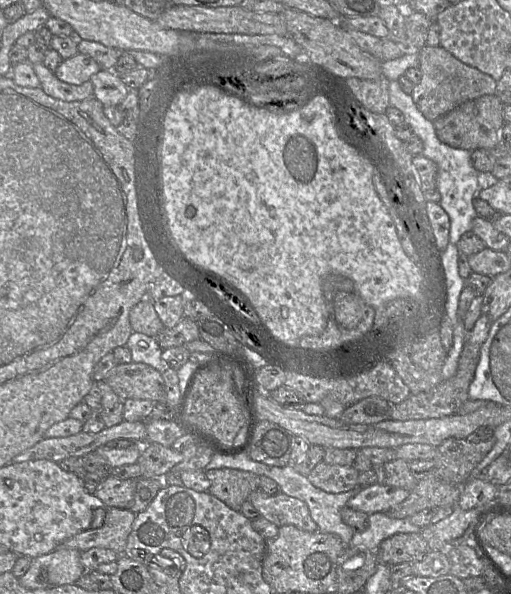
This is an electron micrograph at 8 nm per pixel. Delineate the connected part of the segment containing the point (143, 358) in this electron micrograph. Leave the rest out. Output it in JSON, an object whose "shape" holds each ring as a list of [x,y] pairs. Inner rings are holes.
{"shape":[[[132,332],[126,346],[131,352],[132,362],[147,364],[160,373],[169,368],[161,357],[163,349],[159,346],[155,337]]]}

